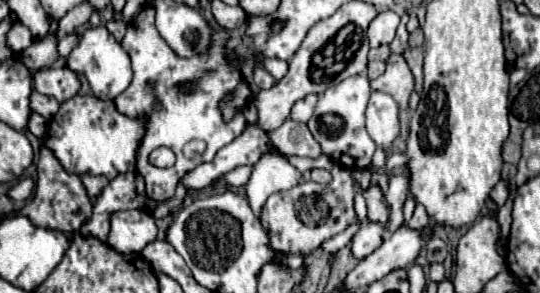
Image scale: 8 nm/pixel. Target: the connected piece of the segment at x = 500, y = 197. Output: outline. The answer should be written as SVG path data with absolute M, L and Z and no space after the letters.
M499 181L495 187L493 187L493 191L491 191L491 201L497 205L497 207L501 207L505 201L507 201L507 195L509 195L509 187L507 187L507 181Z

